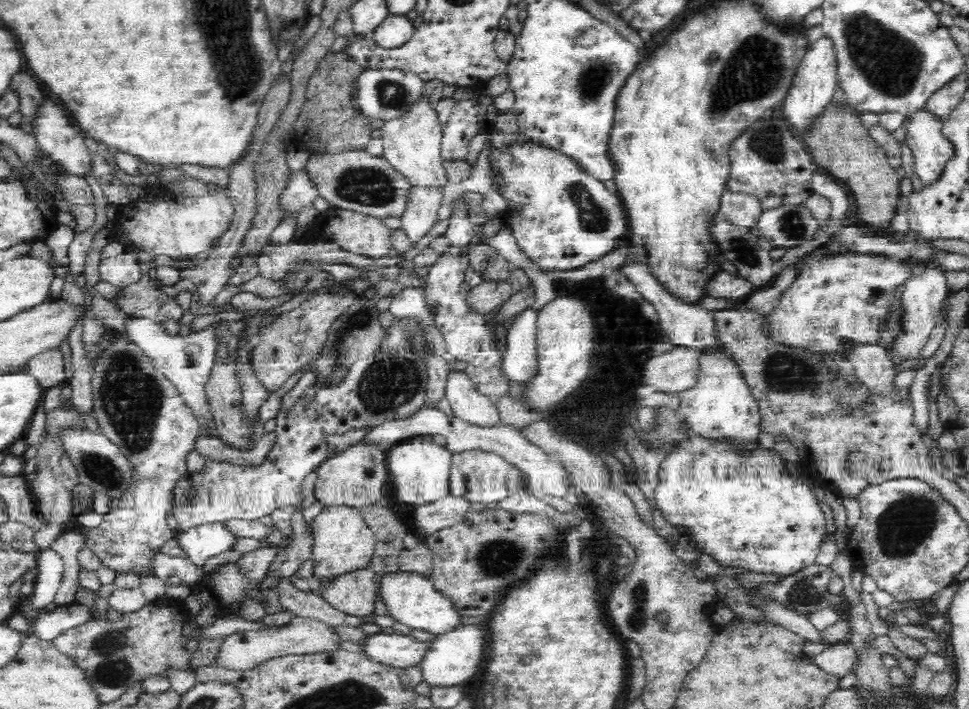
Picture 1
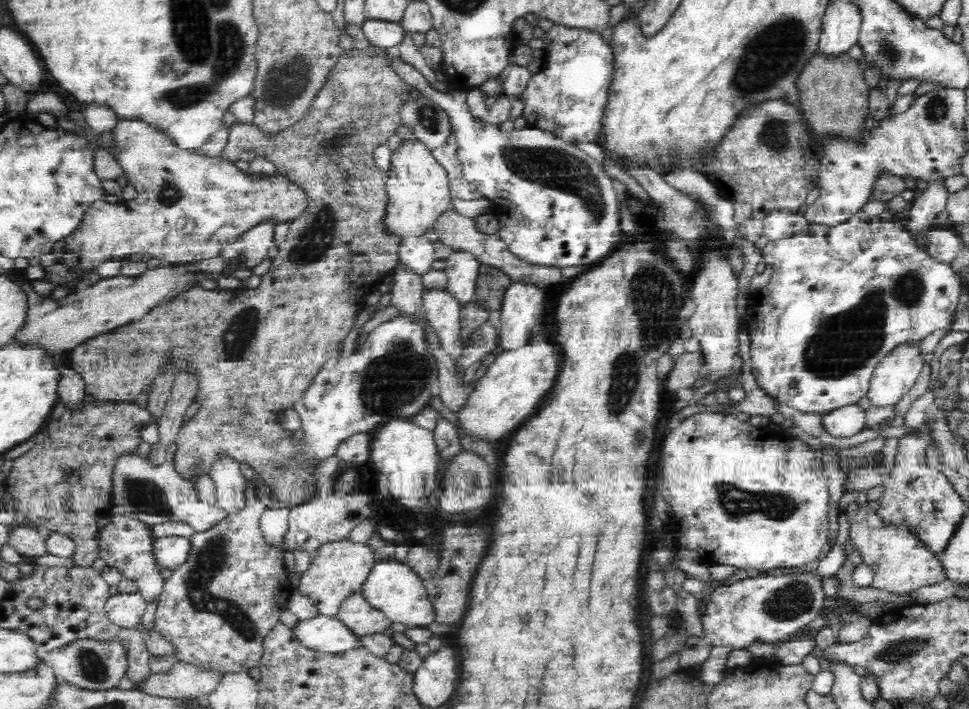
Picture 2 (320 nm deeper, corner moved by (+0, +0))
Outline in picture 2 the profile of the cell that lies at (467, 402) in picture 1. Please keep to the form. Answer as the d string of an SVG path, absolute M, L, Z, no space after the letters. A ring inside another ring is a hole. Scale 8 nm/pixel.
M424 290L423 308L428 325L438 337L440 350L451 358L461 373L457 365L465 342L460 337L460 302L447 290Z

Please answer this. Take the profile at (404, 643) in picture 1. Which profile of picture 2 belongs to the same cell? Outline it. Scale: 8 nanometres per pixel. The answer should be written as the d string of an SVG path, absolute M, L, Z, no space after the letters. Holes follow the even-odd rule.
M318 615L312 620L300 620L292 629L302 645L318 652L344 654L360 648L358 635L337 616Z

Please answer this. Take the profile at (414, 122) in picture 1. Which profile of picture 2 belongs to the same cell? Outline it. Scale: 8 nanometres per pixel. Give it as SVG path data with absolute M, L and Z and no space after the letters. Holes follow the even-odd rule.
M417 138L412 140L402 140L402 144L391 152L390 168L387 171L385 180L385 189L388 195L387 207L387 227L391 236L397 234L401 238L410 238L410 236L424 236L428 229L434 228L436 220L444 215L448 209L452 208L452 202L449 193L449 178L446 169L438 163L432 156L431 150Z

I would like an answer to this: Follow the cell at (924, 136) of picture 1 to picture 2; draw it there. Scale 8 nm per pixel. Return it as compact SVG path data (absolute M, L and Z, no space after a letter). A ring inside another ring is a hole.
M946 178L930 179L928 188L918 192L912 200L910 208L910 218L906 222L908 232L915 238L919 248L927 250L922 245L922 236L928 230L935 229L936 218L945 210L950 191L946 185Z

